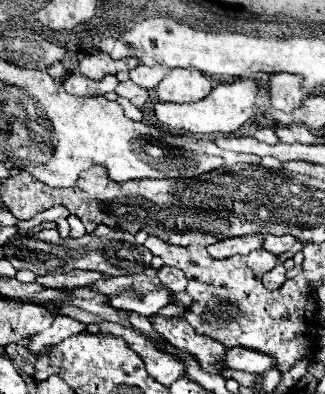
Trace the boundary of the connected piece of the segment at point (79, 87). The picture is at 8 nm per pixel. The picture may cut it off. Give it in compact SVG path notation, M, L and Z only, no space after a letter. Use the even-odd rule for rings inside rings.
M70 72L64 78L62 86L64 86L66 92L70 92L74 96L104 96L106 92L116 90L118 80L112 74L108 74L108 76L100 78L100 80L92 80L92 78L86 78L80 72Z

